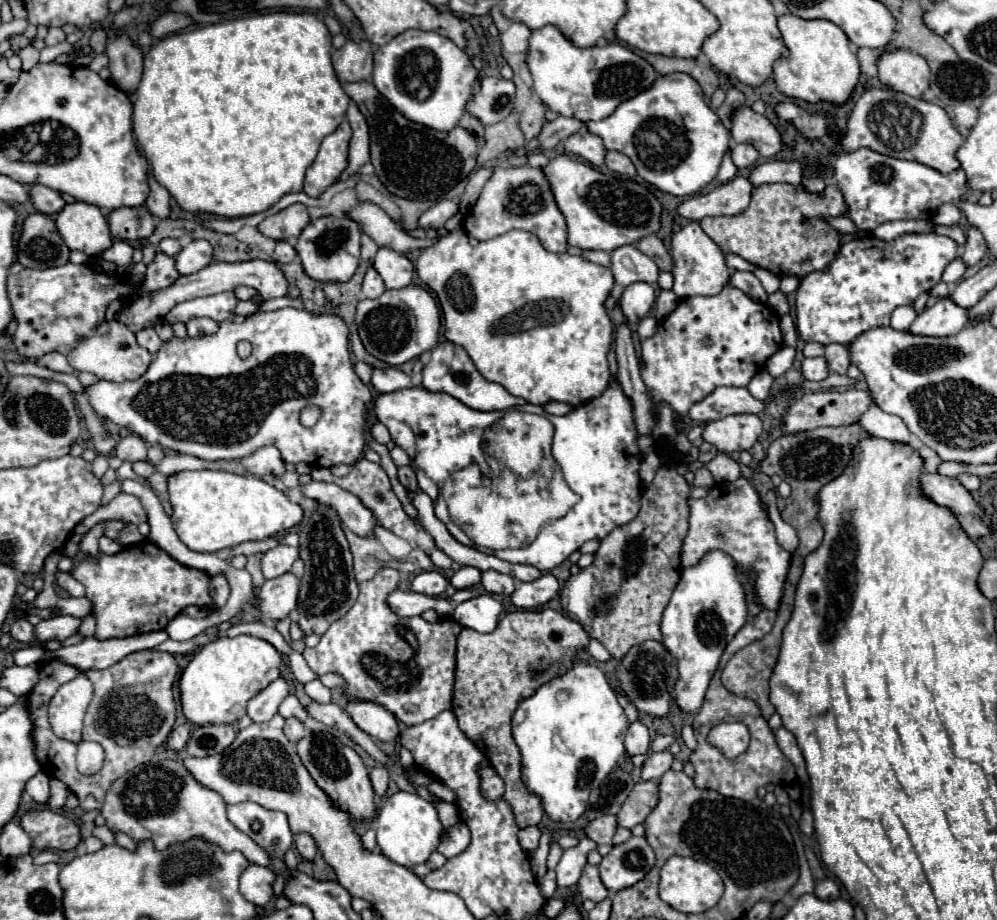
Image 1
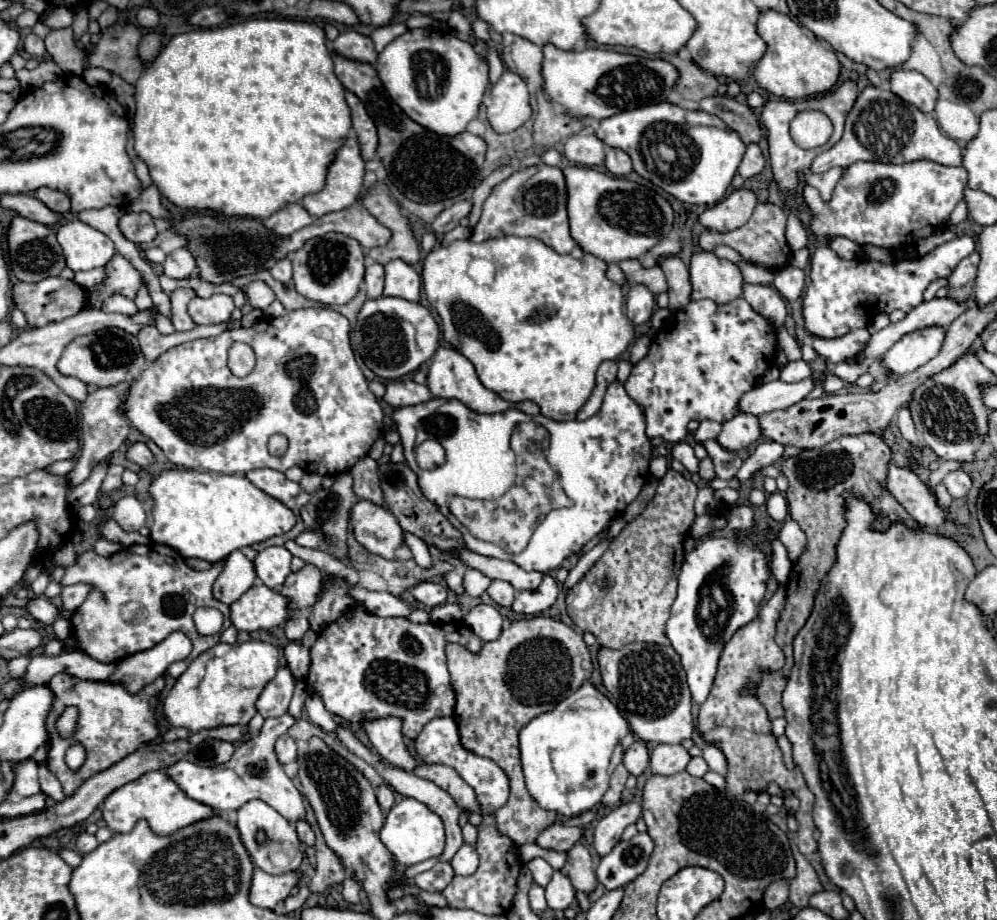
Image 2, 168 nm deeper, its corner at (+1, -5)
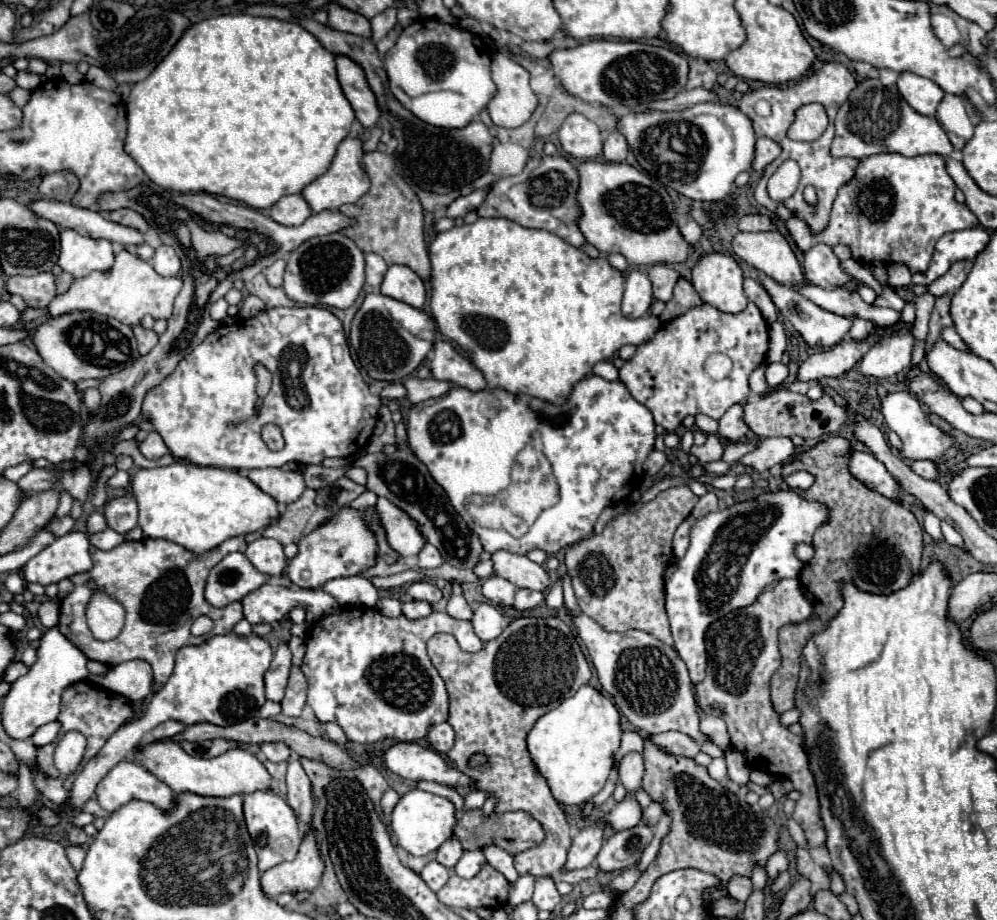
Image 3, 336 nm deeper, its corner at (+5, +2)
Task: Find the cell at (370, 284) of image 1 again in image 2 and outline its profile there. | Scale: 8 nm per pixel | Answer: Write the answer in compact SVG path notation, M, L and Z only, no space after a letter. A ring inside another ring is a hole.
M372 264L372 266L366 268L364 284L366 284L366 296L368 298L380 298L382 296L382 288L384 288L384 268L382 268L382 264Z

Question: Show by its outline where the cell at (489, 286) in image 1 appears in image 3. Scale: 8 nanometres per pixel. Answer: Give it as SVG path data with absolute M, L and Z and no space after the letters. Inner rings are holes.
M478 219L472 225L462 225L462 227L452 227L450 231L442 231L430 243L428 253L430 253L430 261L432 261L430 309L436 319L438 331L442 335L446 335L448 339L452 339L454 343L458 343L460 349L464 349L464 353L470 357L470 361L482 371L490 389L500 387L510 393L526 393L526 395L532 395L532 397L538 397L538 399L544 399L550 403L564 403L566 397L570 395L574 383L580 381L582 377L586 377L598 361L610 359L622 345L628 345L628 343L640 345L640 343L650 341L662 325L660 319L654 315L644 317L644 319L628 319L622 315L620 301L622 301L622 291L624 291L624 275L620 271L616 271L614 267L610 267L606 257L590 259L584 251L572 247L570 243L562 241L554 233L548 233L542 229L526 229L510 219Z

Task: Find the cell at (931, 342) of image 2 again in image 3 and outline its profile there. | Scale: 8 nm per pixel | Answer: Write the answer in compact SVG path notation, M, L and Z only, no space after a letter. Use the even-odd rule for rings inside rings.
M912 333L884 337L866 351L862 361L858 363L858 373L862 377L876 377L876 379L904 373L910 367L912 347L914 347Z

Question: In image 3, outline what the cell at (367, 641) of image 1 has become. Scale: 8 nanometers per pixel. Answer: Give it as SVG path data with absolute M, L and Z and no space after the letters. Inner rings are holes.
M344 607L340 613L336 613L336 615L326 615L326 617L322 617L320 621L316 621L316 623L312 625L310 633L308 633L308 639L306 639L306 655L304 655L304 661L302 661L302 671L304 671L306 679L308 679L308 705L312 707L316 719L318 719L320 723L328 723L328 721L338 723L350 741L362 743L362 745L372 745L372 743L378 743L378 741L384 741L384 739L394 739L394 741L404 741L404 743L422 741L422 739L428 735L430 727L434 727L434 725L438 725L438 723L444 723L444 721L448 719L448 693L446 693L446 685L444 685L444 681L440 679L440 675L438 675L436 667L432 665L430 657L426 655L426 643L428 643L428 639L430 639L432 635L436 635L436 633L446 633L446 631L452 633L452 635L458 639L458 643L460 643L460 647L462 647L464 651L480 651L480 649L482 649L482 641L480 641L478 635L474 633L470 621L458 621L458 619L450 617L448 613L440 613L440 611L432 611L428 617L410 621L410 619L406 619L404 615L394 617L394 619L392 619L392 617L384 617L384 615L382 615L380 611L376 611L376 609Z

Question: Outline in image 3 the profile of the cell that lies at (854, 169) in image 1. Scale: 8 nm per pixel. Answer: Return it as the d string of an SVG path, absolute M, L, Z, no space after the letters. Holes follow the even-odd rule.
M880 153L880 155L872 155L860 161L856 177L840 189L832 207L830 223L822 233L812 235L808 225L800 221L798 217L790 217L786 221L786 229L802 253L806 253L810 247L818 243L826 243L830 247L846 245L852 251L852 259L856 259L858 263L864 263L864 265L870 265L876 261L886 263L886 265L900 263L900 265L906 265L910 273L922 273L926 271L934 253L934 245L942 235L968 229L968 227L978 227L976 215L966 207L966 203L956 203L954 191L956 191L956 183L946 171L944 157L940 155L904 157L898 153Z

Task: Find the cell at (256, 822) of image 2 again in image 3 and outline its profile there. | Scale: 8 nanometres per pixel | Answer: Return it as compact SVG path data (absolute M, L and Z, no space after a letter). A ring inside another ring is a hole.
M254 791L244 795L244 817L248 833L254 841L256 853L258 853L258 867L260 871L268 871L270 867L292 861L298 853L302 835L298 829L298 819L292 811L292 807L274 791Z

